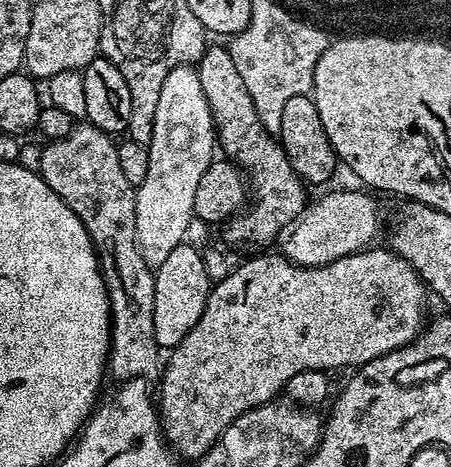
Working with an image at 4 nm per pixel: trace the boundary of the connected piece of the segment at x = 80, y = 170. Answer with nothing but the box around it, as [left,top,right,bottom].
[41,123,159,379]

